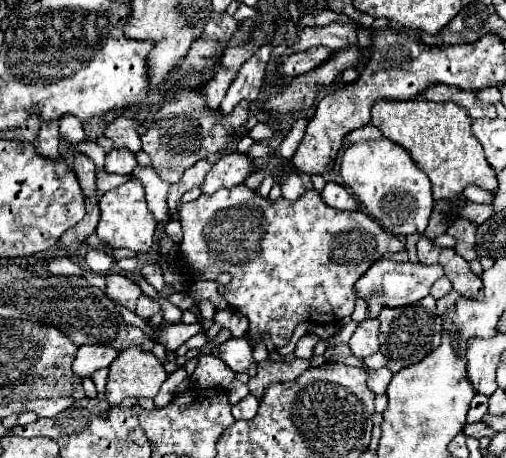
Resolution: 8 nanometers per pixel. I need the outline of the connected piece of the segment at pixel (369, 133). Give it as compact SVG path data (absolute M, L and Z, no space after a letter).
M365 125L365 127L361 127L361 129L355 129L355 131L351 131L345 139L353 145L353 143L357 143L357 141L377 141L377 139L381 139L383 135L381 135L381 131L375 127L375 125Z

